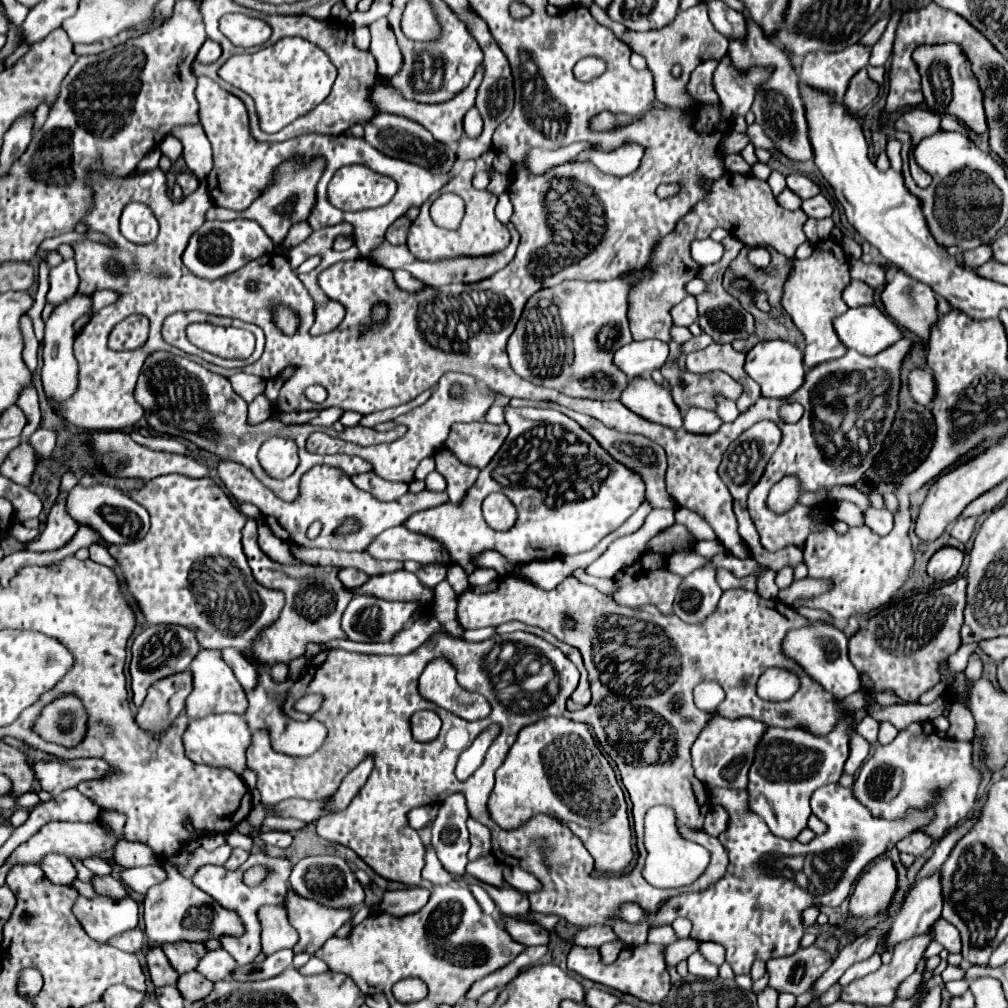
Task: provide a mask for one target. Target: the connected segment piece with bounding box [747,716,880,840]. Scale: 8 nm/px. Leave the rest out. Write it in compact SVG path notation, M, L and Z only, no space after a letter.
M844 716L838 720L832 732L816 736L804 728L768 728L762 736L756 760L748 773L749 808L760 814L774 836L792 840L808 824L812 814L810 796L820 786L838 782L842 776L844 762L850 754L850 730L866 738L870 744L876 742L880 722L872 716L854 720L854 716Z

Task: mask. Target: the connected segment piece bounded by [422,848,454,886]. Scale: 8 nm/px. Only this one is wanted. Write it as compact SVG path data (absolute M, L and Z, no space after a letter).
M428 848L428 852L426 852L426 866L422 870L422 878L428 880L430 884L442 884L442 886L454 884L454 880L452 880L454 876L444 870L444 866L440 864L440 860L432 848Z

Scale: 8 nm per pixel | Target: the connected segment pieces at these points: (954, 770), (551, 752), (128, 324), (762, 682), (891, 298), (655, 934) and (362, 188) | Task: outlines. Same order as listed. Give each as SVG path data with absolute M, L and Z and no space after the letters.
M916 722L898 732L890 744L874 746L874 754L864 760L852 784L852 796L864 804L874 818L886 820L902 820L912 808L934 808L934 818L918 826L918 830L938 840L974 810L980 782L982 772L974 766L972 742L938 738L930 722Z
M562 716L540 718L538 722L528 724L526 728L520 730L506 762L496 772L496 784L488 798L488 812L492 820L504 830L516 830L536 814L548 814L560 820L562 824L568 824L568 828L578 838L582 838L584 846L594 856L596 870L600 874L624 872L624 868L634 858L632 844L630 844L632 832L626 816L626 800L622 788L616 782L614 770L610 768L608 760L596 746L588 726L580 722L572 722Z
M128 316L110 332L110 348L112 350L132 350L142 340L136 340L136 320L146 320L142 316Z
M768 668L758 678L758 696L764 700L788 700L798 688L798 676L786 668Z
M898 272L894 280L886 284L882 302L886 312L898 324L920 336L924 342L928 340L930 328L938 320L936 294L930 286L912 280L912 276L906 276L904 272Z
M656 926L656 928L650 928L648 942L668 946L668 944L670 944L670 942L674 942L674 940L676 940L676 936L674 936L672 926Z
M362 164L340 168L328 184L330 203L344 211L360 211L390 202L396 182Z

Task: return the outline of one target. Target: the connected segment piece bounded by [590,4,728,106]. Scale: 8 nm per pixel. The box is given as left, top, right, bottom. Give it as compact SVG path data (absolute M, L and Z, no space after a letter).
M592 4L590 12L600 24L612 28L616 36L628 42L634 52L646 56L648 68L654 74L655 98L664 106L684 106L684 102L688 102L684 94L684 86L692 70L698 66L698 62L704 62L708 58L722 58L728 52L728 38L720 36L720 32L712 26L704 4L678 12L678 16L668 26L664 26L662 30L648 30L648 32L634 32L624 28L622 24L610 20L606 10L602 10L598 4Z

